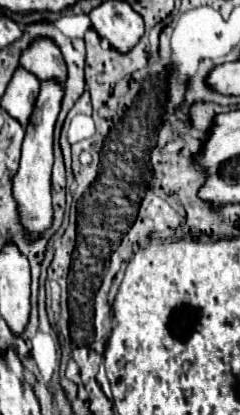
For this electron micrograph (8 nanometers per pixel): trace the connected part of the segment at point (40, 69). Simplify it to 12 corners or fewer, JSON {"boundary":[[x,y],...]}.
{"boundary":[[51,38],[33,40],[21,66],[39,80],[67,76],[61,50]]}

